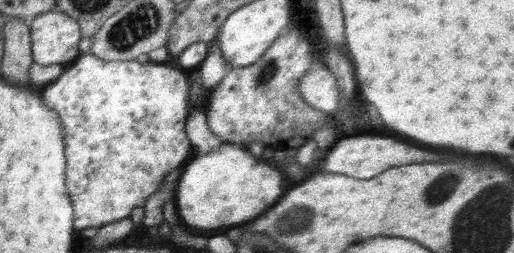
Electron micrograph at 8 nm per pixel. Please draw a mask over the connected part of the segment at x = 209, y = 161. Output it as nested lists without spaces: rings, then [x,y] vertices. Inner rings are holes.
[[[224,142],[211,153],[202,153],[201,157],[197,154],[183,167],[180,177],[173,199],[179,219],[193,229],[219,229],[251,221],[273,207],[285,194],[283,179],[287,174],[274,162],[267,164],[262,158],[255,159],[243,145]]]

